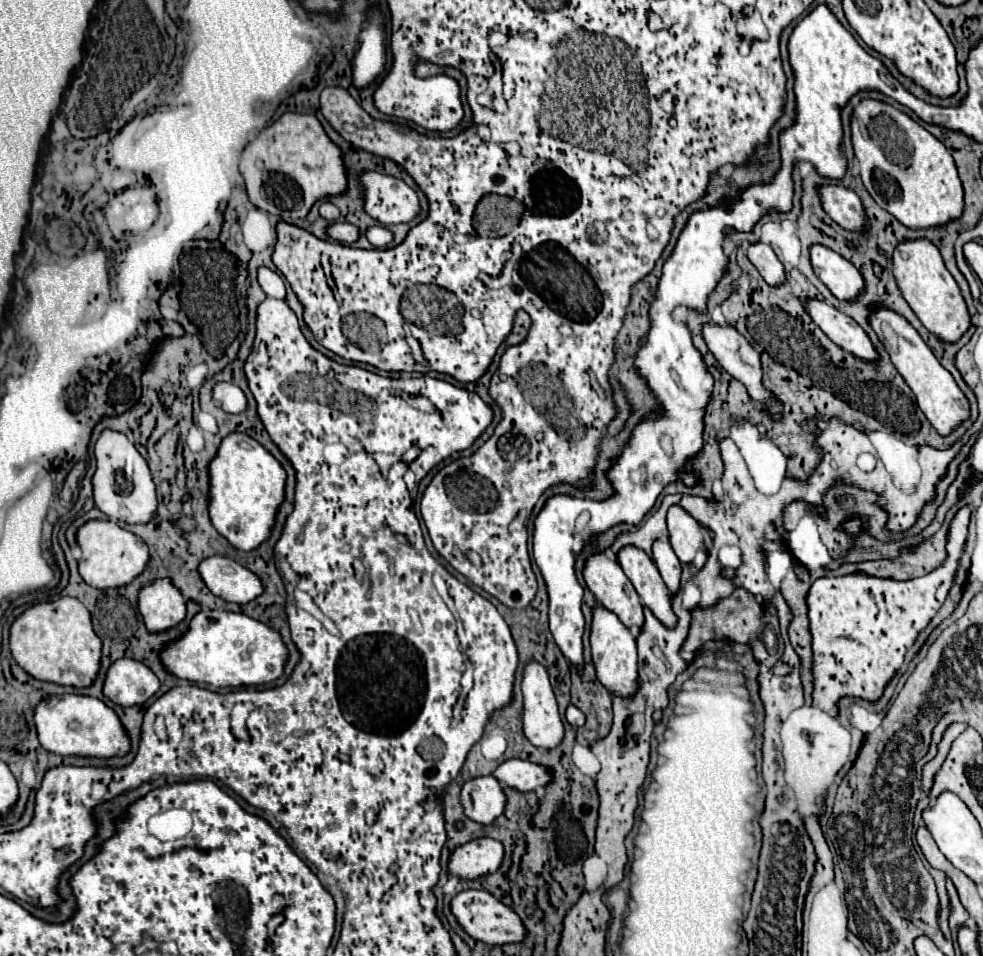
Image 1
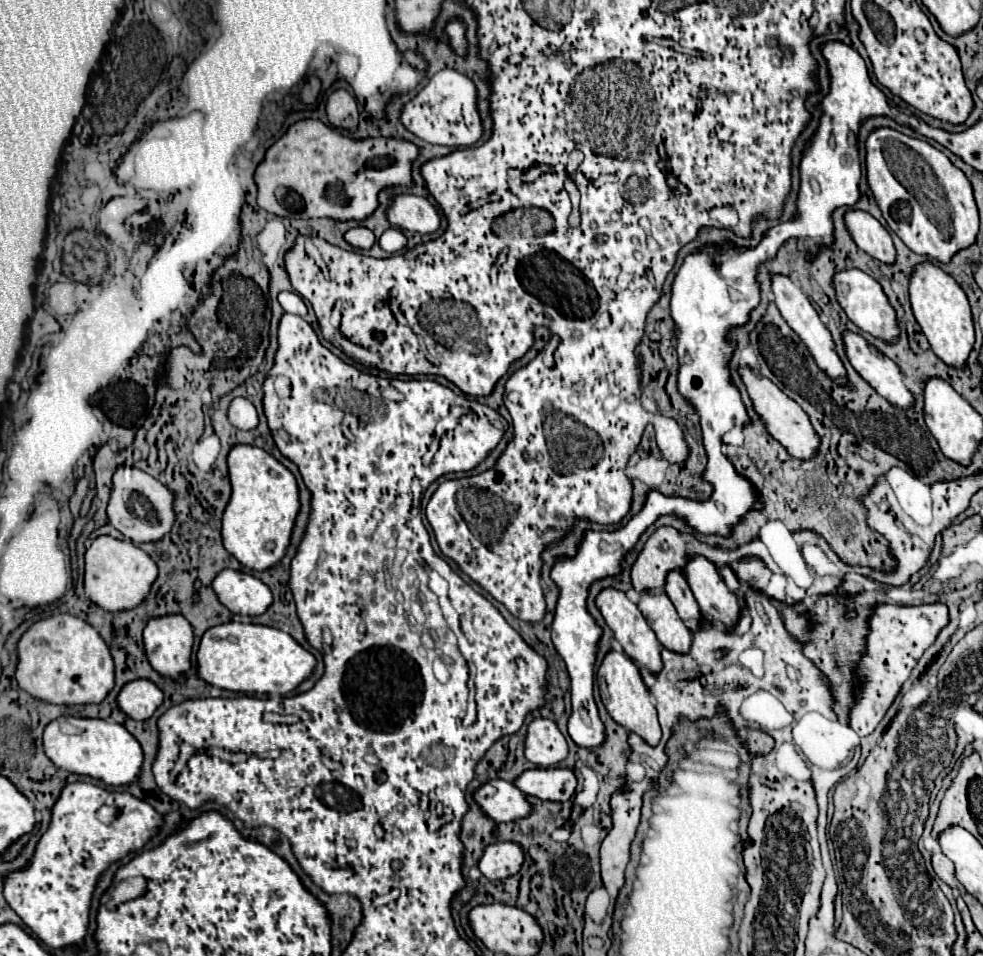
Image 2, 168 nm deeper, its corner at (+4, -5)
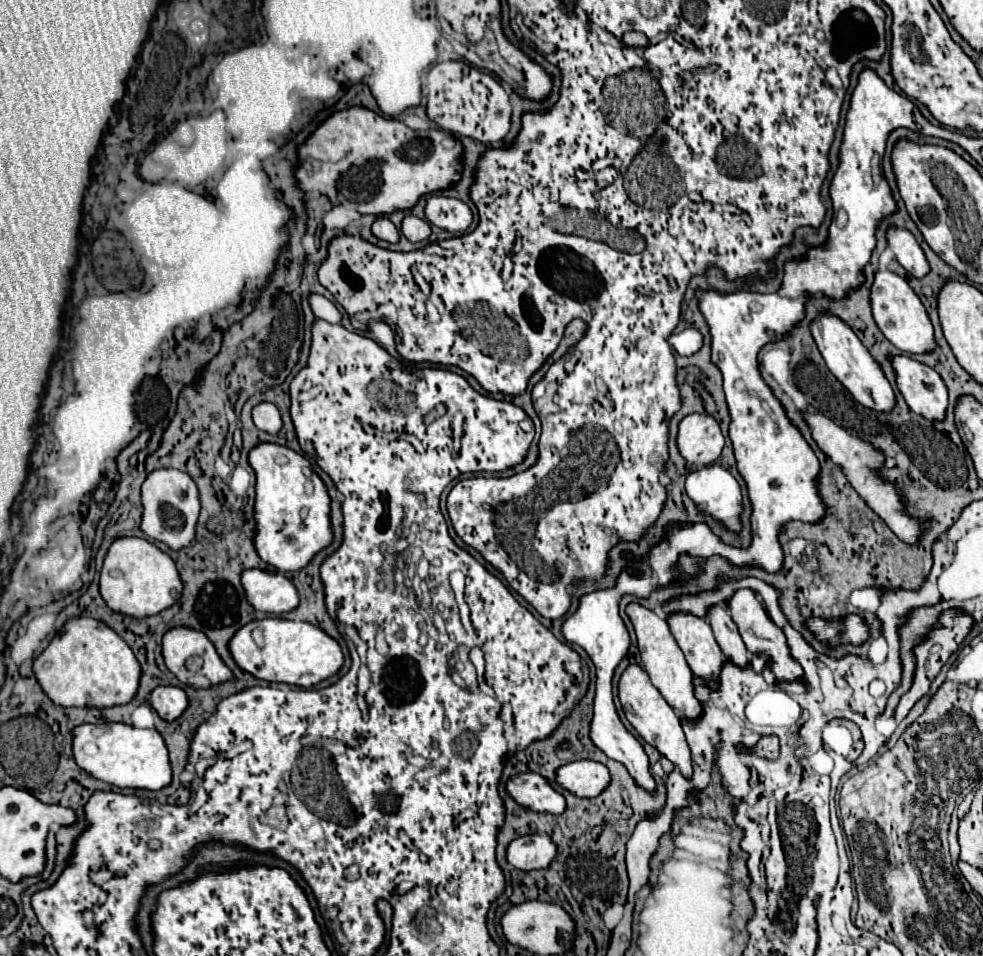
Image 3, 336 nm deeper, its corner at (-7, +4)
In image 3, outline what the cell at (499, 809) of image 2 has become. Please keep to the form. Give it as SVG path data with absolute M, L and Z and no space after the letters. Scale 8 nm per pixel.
M520 773L510 777L506 791L512 795L514 801L538 813L562 815L566 811L564 795L558 793L550 785L550 781L538 773Z

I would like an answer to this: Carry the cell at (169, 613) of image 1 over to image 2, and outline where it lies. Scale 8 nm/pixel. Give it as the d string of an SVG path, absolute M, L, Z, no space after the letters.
M181 614L151 618L143 630L143 642L151 666L159 674L183 682L183 672L191 666L191 624Z

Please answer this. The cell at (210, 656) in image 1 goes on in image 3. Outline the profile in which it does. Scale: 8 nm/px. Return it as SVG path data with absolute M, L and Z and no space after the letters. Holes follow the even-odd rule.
M262 619L244 625L234 635L234 641L230 641L230 651L240 669L252 673L254 677L304 689L314 687L320 681L336 675L344 665L344 653L336 639L332 639L316 625L288 619ZM256 631L260 631L262 637L258 637Z

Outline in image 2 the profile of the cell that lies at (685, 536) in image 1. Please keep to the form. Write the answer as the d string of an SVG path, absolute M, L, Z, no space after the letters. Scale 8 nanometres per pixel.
M691 556L689 562L683 566L683 574L705 616L725 626L731 620L739 618L737 596L725 586L719 570L705 556Z

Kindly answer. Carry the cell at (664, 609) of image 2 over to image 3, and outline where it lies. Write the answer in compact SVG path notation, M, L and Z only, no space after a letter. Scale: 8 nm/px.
M690 613L670 615L668 625L694 675L704 679L712 691L718 691L720 671L726 657L714 639L712 627L704 619Z

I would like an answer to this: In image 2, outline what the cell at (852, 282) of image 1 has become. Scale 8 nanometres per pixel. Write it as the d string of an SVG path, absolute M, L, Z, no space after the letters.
M857 268L839 270L833 276L833 290L835 290L839 306L845 310L849 320L853 324L857 324L861 330L865 330L865 332L869 332L877 338L889 340L889 342L893 342L897 338L899 328L897 328L897 322L895 322L895 312L891 310L887 296L883 294L883 288L879 286L877 280L873 280L869 274L857 270Z

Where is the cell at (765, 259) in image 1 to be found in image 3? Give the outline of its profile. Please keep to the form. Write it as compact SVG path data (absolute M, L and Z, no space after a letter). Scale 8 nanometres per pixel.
M824 315L818 321L812 321L812 335L816 339L816 345L832 371L832 375L852 393L852 397L874 411L892 411L896 405L896 397L892 391L892 385L888 383L884 371L876 363L876 359L870 355L870 351L862 345L862 341L856 337L856 333L844 323L838 321L834 315Z

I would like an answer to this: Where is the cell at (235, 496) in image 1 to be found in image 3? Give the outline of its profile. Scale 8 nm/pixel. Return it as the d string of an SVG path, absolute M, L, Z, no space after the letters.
M274 443L258 445L258 449L250 451L248 461L256 473L254 517L258 517L258 533L254 545L258 555L282 573L300 571L334 541L328 489L312 471L310 461L288 447Z

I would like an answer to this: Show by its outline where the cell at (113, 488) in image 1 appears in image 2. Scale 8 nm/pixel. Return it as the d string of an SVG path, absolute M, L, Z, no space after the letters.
M117 466L111 478L111 490L109 490L109 504L107 504L107 520L111 526L115 526L125 538L129 538L133 544L141 542L155 542L161 540L173 526L175 514L171 510L171 492L153 476L143 472L135 466Z

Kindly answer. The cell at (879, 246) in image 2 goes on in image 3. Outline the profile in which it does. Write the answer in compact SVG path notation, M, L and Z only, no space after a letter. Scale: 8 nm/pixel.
M890 229L888 231L888 247L894 251L898 263L916 279L922 279L930 273L928 259L914 239L914 235L906 229Z

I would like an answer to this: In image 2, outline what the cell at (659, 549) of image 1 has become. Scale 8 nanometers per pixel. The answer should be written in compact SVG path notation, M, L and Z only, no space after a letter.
M679 570L667 572L667 580L665 580L663 590L669 596L669 600L673 602L681 620L687 622L689 618L695 618L695 620L701 618L701 610L699 610L693 594L691 594L691 588L687 586L687 580L683 578L683 574Z

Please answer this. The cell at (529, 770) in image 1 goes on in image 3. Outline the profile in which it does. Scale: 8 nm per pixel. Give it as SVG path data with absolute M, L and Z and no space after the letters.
M574 761L556 771L556 781L578 797L598 797L610 785L610 771L598 761Z

